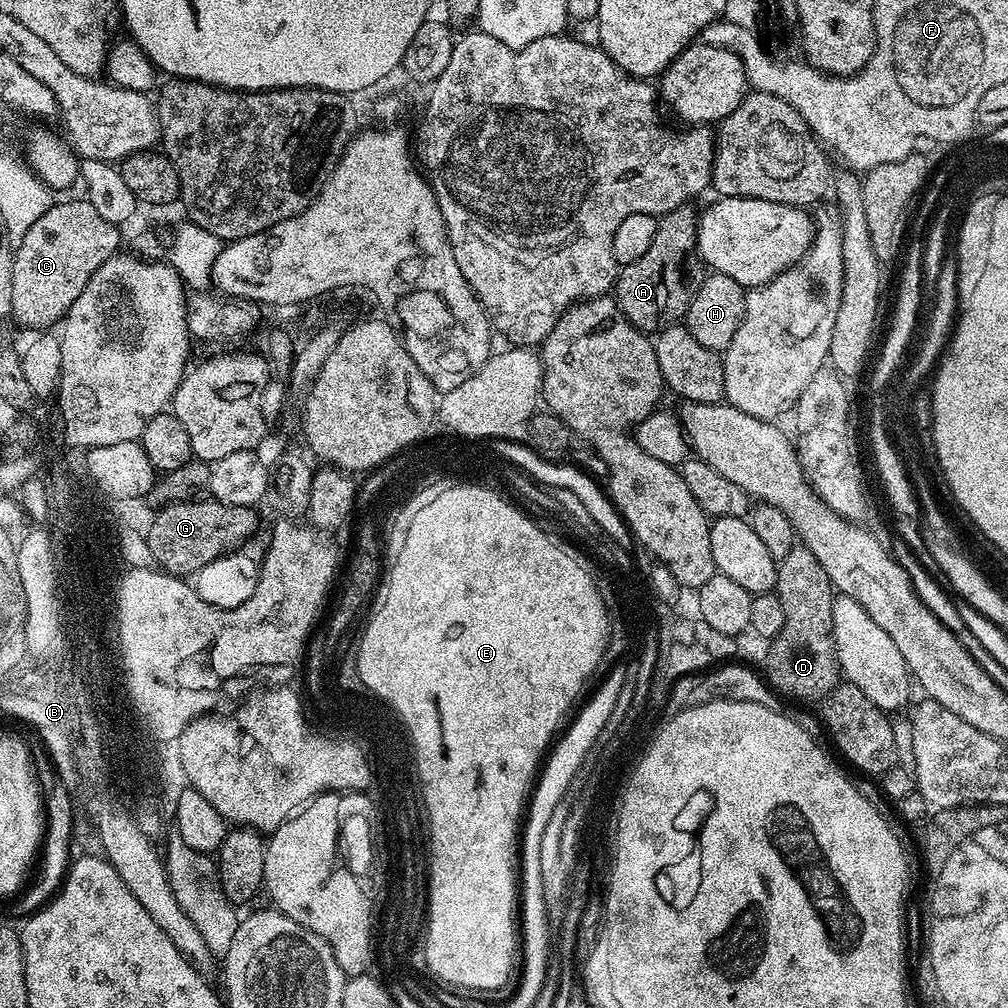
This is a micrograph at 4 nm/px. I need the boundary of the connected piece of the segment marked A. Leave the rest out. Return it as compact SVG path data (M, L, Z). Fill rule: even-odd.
M683 206L675 208L673 212L667 212L657 223L654 242L650 242L646 254L642 254L642 258L638 258L638 262L630 262L619 269L614 285L614 299L616 305L622 310L622 314L640 332L656 334L660 329L685 319L692 296L695 294L698 281L702 276L701 261L696 258L688 260L688 255L696 252L697 219L697 209L692 209L692 206Z

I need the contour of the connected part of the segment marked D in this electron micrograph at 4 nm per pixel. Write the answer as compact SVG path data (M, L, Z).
M802 543L778 561L776 597L782 602L786 622L767 645L768 680L784 696L792 700L823 701L841 683L842 673L832 637L832 602L834 589L822 562Z

